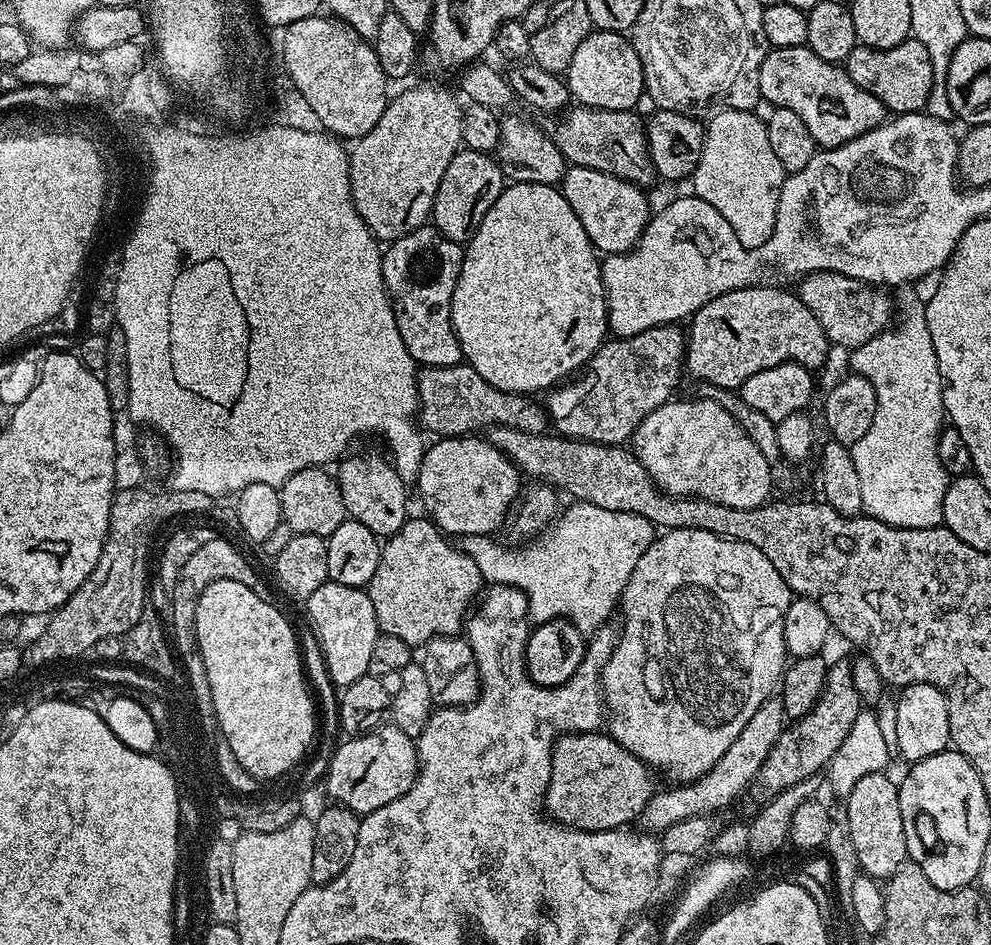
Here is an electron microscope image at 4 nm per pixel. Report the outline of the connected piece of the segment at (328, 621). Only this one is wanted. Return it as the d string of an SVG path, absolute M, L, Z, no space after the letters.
M329 582L318 586L318 590L310 594L306 608L308 608L308 620L312 623L312 632L320 643L320 652L324 655L325 666L328 667L328 676L337 684L337 689L343 690L350 682L358 682L358 678L368 675L370 654L374 650L374 642L382 633L374 614L374 602L370 602L367 591L364 588Z

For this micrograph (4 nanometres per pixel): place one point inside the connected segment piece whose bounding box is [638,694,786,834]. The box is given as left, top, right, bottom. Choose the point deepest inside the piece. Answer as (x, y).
(737, 769)

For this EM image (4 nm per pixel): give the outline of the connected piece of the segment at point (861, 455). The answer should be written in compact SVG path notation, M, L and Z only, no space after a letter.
M904 286L899 289L900 292L900 321L893 323L891 326L879 332L870 342L862 346L851 349L852 356L851 371L857 376L866 378L874 386L876 395L876 409L874 410L874 422L870 422L870 430L858 438L856 444L851 445L852 457L854 458L854 467L858 470L858 479L862 485L862 502L864 503L864 512L873 516L876 520L886 522L895 528L935 528L943 521L944 518L944 495L950 483L950 477L942 462L938 458L938 437L940 429L945 427L946 413L944 411L944 380L940 377L938 370L938 358L934 354L934 342L930 342L930 326L926 326L924 317L924 304L922 300L916 297L916 292L912 286Z

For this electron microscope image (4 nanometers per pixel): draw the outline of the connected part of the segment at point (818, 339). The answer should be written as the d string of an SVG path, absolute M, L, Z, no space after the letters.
M757 286L754 288L739 288L738 290L730 290L723 292L718 298L714 298L710 302L706 302L706 306L702 306L690 318L690 325L686 332L686 372L687 375L693 376L693 381L713 384L714 386L722 386L723 388L739 389L740 385L746 382L746 378L750 378L754 374L758 374L758 370L766 370L770 366L778 366L779 364L800 364L809 370L817 370L828 360L828 348L830 349L830 341L828 335L822 330L822 326L818 318L814 318L814 314L810 314L810 310L801 302L799 295L795 291L783 292L780 288L768 288L769 286Z

